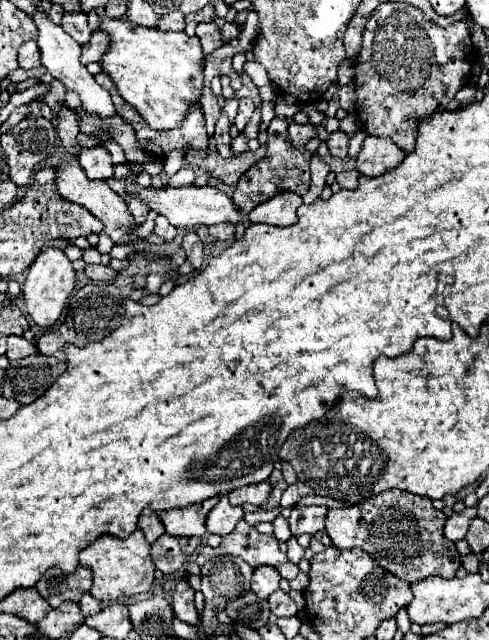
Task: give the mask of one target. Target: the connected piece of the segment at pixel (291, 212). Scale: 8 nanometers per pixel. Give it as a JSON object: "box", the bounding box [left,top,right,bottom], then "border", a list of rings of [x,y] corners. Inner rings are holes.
{"box":[249,192,301,226],"border":[[[281,192],[281,196],[273,196],[265,204],[259,204],[249,212],[251,222],[273,224],[273,226],[291,226],[297,222],[297,208],[301,206],[301,196],[293,192]]]}

